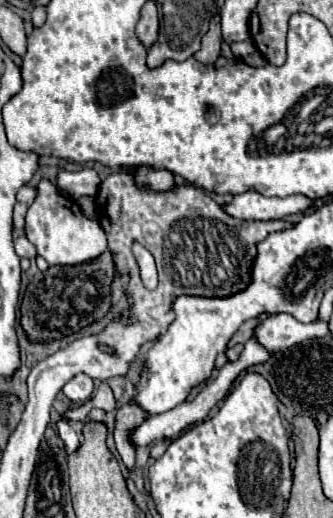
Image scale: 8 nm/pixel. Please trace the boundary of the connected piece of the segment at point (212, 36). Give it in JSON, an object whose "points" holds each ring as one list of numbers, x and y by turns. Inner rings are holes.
{"points":[[212,18,208,32,202,38,202,48,194,54,194,58,202,64,214,64,220,56,220,18]]}

